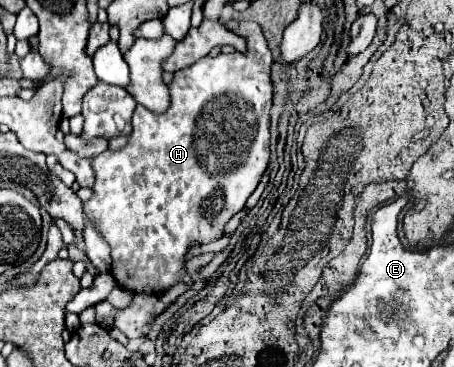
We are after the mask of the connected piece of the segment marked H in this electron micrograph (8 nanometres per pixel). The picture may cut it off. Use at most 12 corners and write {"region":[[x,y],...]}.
{"region":[[271,49],[173,75],[91,161],[87,221],[133,293],[183,277],[269,163]]}

